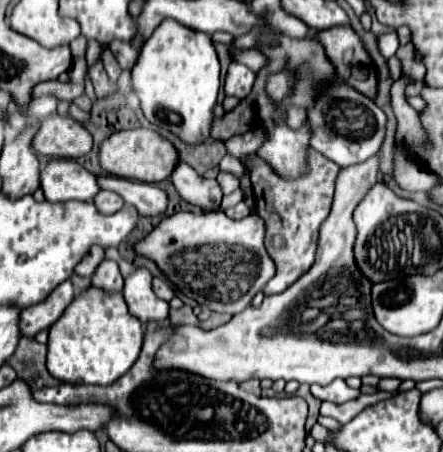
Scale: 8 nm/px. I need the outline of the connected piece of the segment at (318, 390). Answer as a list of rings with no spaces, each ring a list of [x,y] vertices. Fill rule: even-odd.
[[[334,379],[330,385],[310,385],[310,391],[316,399],[332,401],[332,403],[346,403],[362,395],[360,389],[348,387],[344,379]]]

